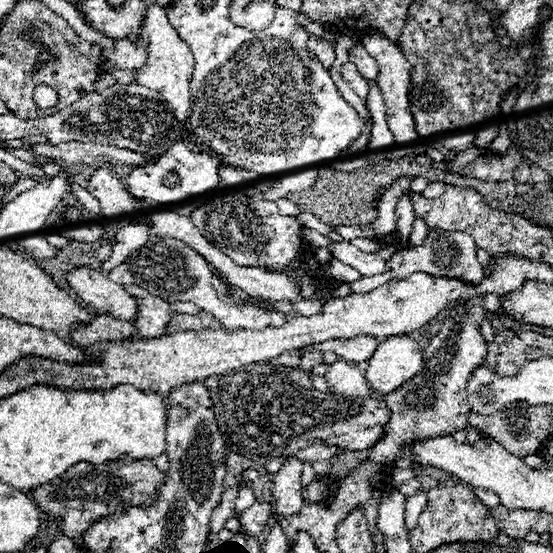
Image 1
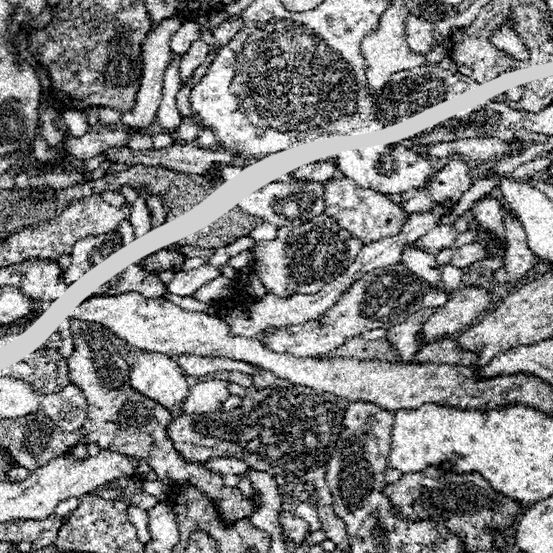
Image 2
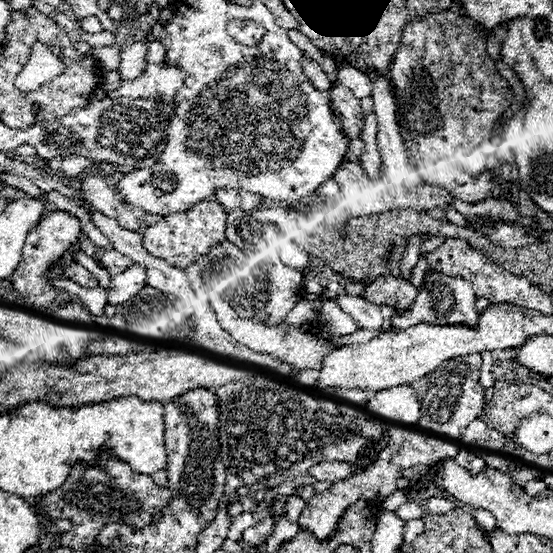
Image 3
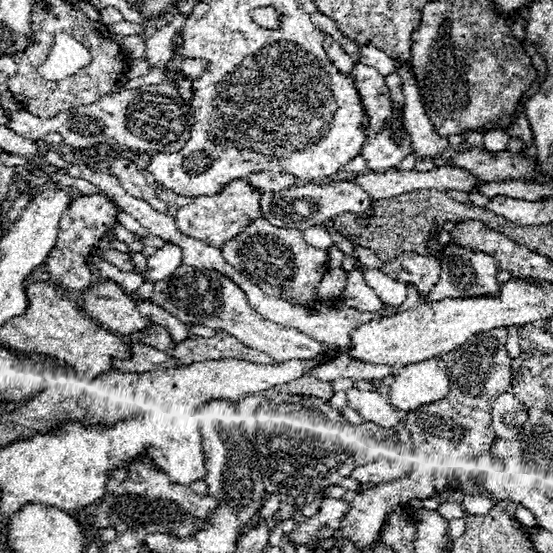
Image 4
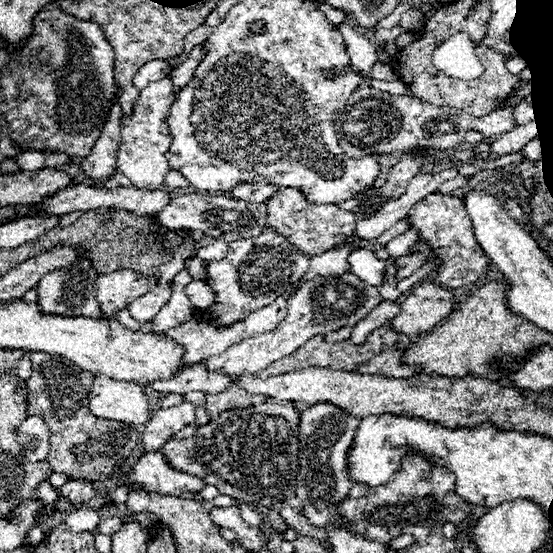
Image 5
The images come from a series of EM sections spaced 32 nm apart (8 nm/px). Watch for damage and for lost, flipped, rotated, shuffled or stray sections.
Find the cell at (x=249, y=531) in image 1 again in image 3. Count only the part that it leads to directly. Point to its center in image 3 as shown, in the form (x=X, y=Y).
(x=256, y=536)

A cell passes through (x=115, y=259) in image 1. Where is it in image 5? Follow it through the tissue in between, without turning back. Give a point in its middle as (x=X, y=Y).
(x=362, y=262)

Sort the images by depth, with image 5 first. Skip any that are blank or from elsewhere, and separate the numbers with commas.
5, 4, 3, 2, 1

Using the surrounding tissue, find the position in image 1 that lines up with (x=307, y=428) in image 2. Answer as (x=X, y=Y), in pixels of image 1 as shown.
(x=247, y=410)

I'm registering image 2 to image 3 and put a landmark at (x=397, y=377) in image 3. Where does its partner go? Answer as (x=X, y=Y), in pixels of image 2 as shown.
(x=152, y=344)

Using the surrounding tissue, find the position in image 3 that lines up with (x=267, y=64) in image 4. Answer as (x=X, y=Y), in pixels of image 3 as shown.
(x=243, y=80)

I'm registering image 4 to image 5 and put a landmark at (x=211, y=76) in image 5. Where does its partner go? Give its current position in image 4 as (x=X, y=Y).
(x=312, y=63)

